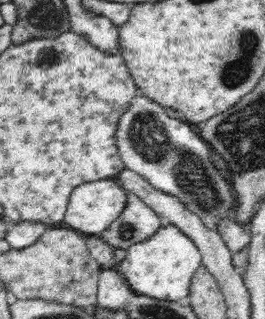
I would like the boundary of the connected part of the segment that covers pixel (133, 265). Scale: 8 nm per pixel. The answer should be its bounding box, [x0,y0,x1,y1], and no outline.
[115,224,202,302]

